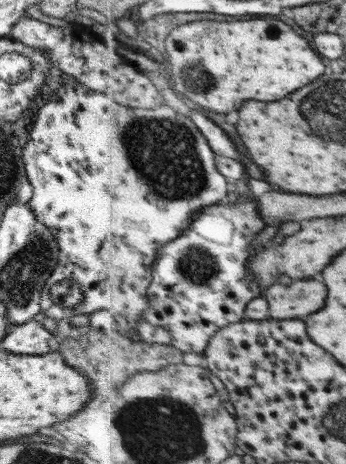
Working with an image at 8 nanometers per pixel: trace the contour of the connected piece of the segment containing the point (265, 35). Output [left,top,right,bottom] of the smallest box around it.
[163,19,325,113]

